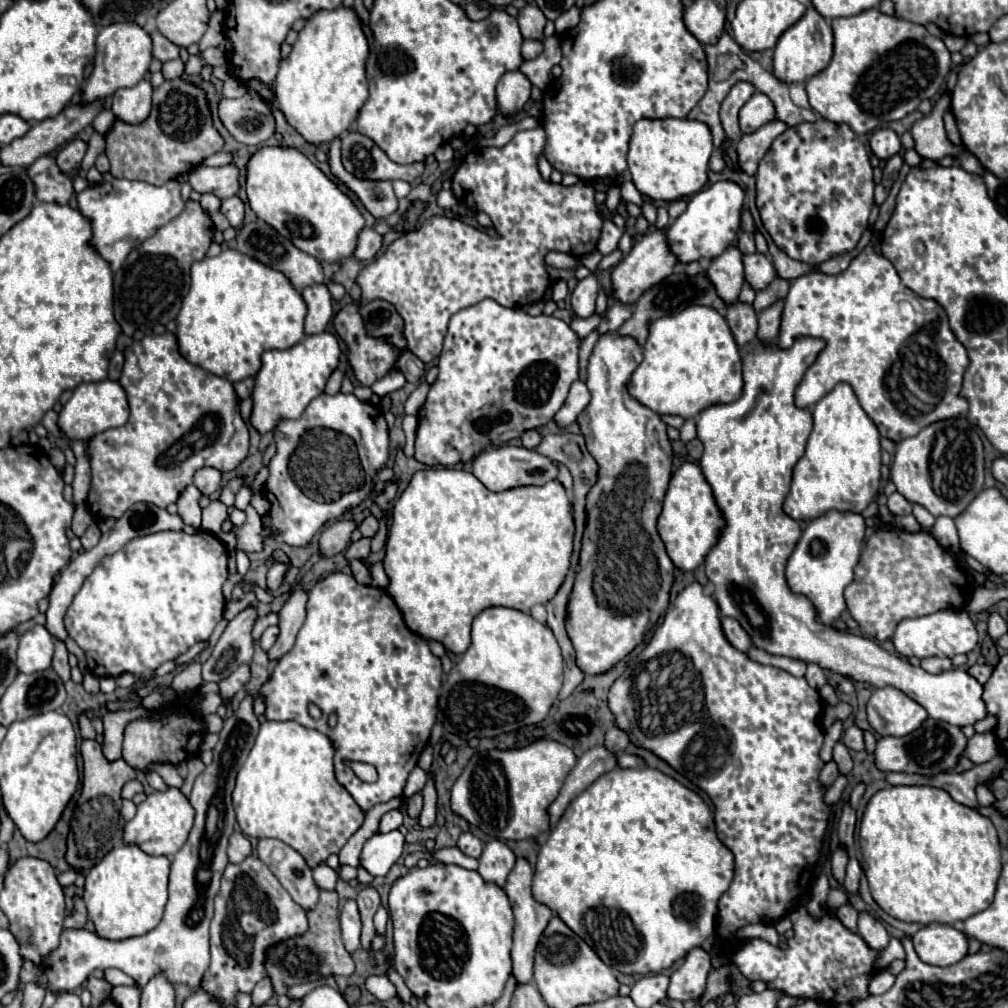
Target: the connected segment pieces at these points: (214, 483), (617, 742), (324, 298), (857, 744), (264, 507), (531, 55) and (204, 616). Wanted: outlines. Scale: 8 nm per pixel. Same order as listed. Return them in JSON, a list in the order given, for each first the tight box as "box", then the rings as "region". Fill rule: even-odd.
[{"box":[195,467,221,495],"region":[[[203,467],[195,473],[195,487],[203,493],[203,495],[211,495],[213,491],[217,491],[221,487],[221,473],[217,469],[211,467]]]},{"box":[605,725,629,751],"region":[[[613,725],[609,731],[607,731],[607,737],[605,737],[605,745],[611,749],[611,751],[625,751],[625,747],[629,745],[629,735],[623,731],[623,729],[617,729],[617,725]]]},{"box":[303,283,333,333],"region":[[[325,283],[311,285],[303,289],[303,299],[307,303],[307,319],[305,319],[305,333],[321,333],[333,319],[333,299]]]},{"box":[843,725,863,751],"region":[[[855,725],[849,727],[849,729],[843,733],[843,743],[845,743],[847,749],[863,751],[863,733],[861,733],[861,729],[857,729]]]},{"box":[250,492,270,516],"region":[[[257,492],[253,495],[250,504],[261,516],[266,515],[269,511],[270,503],[267,501],[267,498],[260,492]]]},{"box":[521,39,543,59],"region":[[[525,39],[523,41],[521,53],[523,53],[525,59],[535,59],[541,51],[543,51],[543,41],[533,41],[533,39]]]},{"box":[65,531,227,681],"region":[[[169,531],[135,537],[121,551],[103,557],[95,571],[85,579],[65,615],[67,633],[91,657],[87,659],[87,671],[95,677],[131,673],[139,681],[149,681],[157,667],[177,659],[191,645],[209,641],[225,609],[221,587],[227,581],[227,547],[223,545],[225,543],[209,531],[197,531],[193,535]]]}]

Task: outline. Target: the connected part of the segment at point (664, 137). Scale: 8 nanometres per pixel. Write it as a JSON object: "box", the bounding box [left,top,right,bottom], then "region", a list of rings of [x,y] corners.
{"box":[627,119,713,201],"region":[[[641,119],[633,127],[627,165],[635,187],[653,201],[675,201],[695,195],[707,183],[707,161],[713,153],[711,131],[697,119]]]}

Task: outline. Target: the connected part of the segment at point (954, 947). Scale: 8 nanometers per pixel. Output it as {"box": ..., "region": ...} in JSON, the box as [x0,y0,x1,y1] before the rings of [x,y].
{"box":[913,923,969,965],"region":[[[929,923],[913,935],[913,945],[921,961],[929,965],[955,965],[967,955],[969,939],[951,925]]]}

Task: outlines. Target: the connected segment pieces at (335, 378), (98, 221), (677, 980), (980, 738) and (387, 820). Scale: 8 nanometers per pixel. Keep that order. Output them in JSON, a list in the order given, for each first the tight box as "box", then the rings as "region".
[{"box":[325,369,344,395],"region":[[[336,369],[328,379],[325,386],[325,393],[329,395],[335,395],[340,391],[341,383],[344,378],[344,373],[340,370]]]},{"box":[75,179,185,269],"region":[[[111,179],[99,185],[91,185],[75,195],[79,211],[91,219],[93,239],[91,245],[101,253],[105,261],[109,261],[111,269],[121,269],[125,257],[141,245],[147,237],[151,237],[159,227],[177,217],[185,203],[181,199],[181,183],[177,179],[169,179],[165,185],[149,185],[145,181],[129,181],[129,179]]]},{"box":[667,947,711,1001],"region":[[[699,947],[689,951],[683,965],[671,975],[667,997],[677,1001],[699,999],[705,991],[709,969],[711,969],[711,955],[707,951]]]},{"box":[965,733,999,763],"region":[[[977,733],[969,739],[969,747],[965,749],[965,757],[969,757],[973,763],[987,763],[999,753],[997,737],[993,733]]]},{"box":[379,809,403,833],"region":[[[391,809],[381,817],[379,823],[379,833],[389,833],[393,829],[399,829],[403,823],[403,811],[401,809]]]}]

